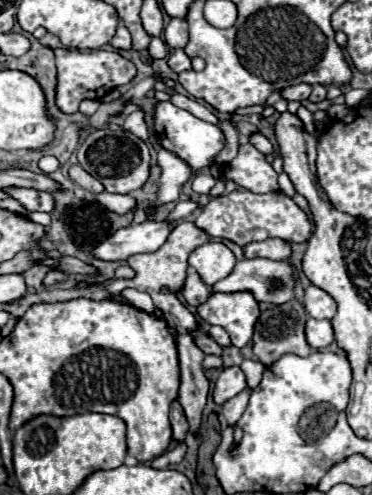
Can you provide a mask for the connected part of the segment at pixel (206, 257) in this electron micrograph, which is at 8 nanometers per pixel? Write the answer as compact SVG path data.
M204 243L200 245L188 259L188 263L198 271L200 279L212 287L212 283L218 283L224 279L236 265L236 257L232 251L222 243Z

